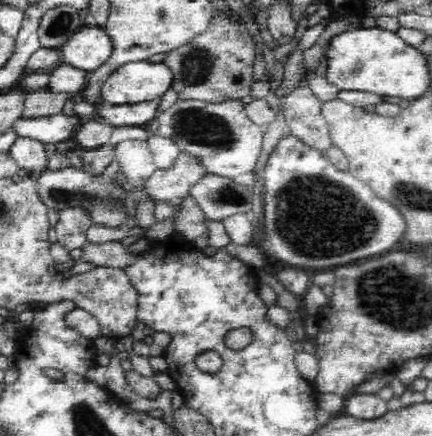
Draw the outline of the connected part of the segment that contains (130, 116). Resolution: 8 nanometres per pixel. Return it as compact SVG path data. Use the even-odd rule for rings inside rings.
M160 97L122 106L103 105L99 111L101 121L112 128L121 126L144 126L150 122L160 108Z

